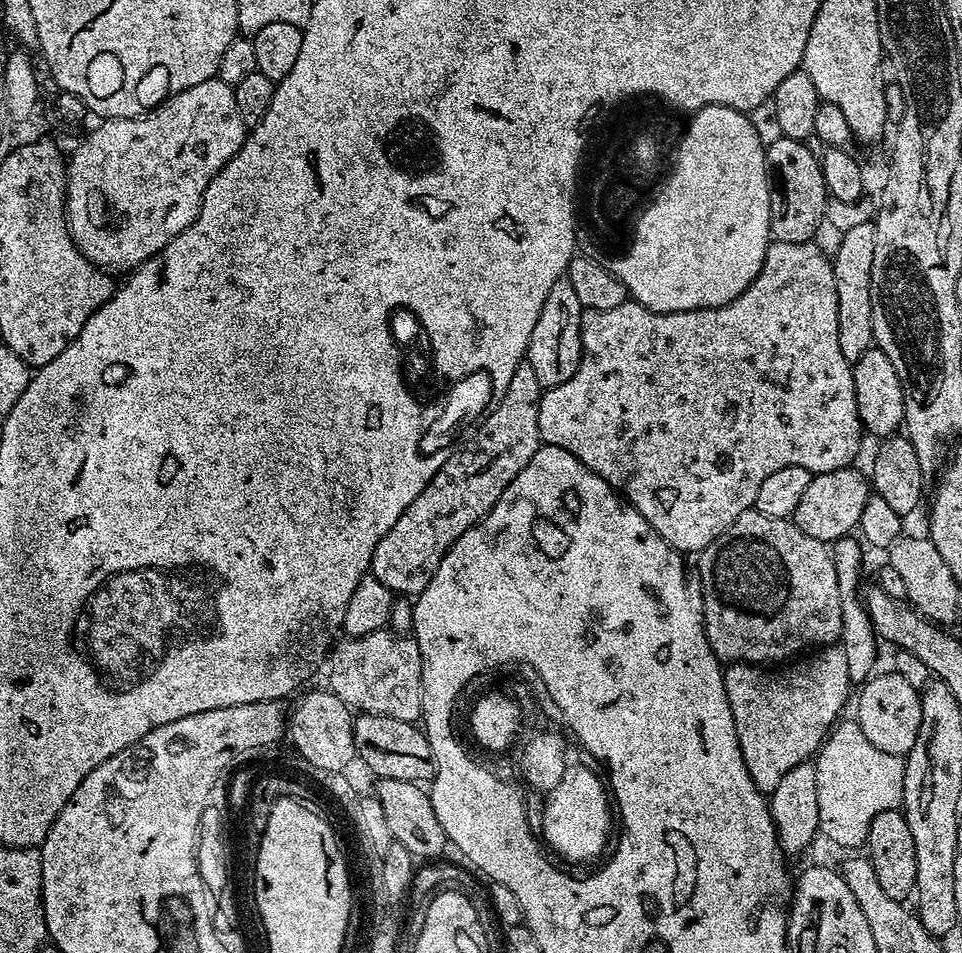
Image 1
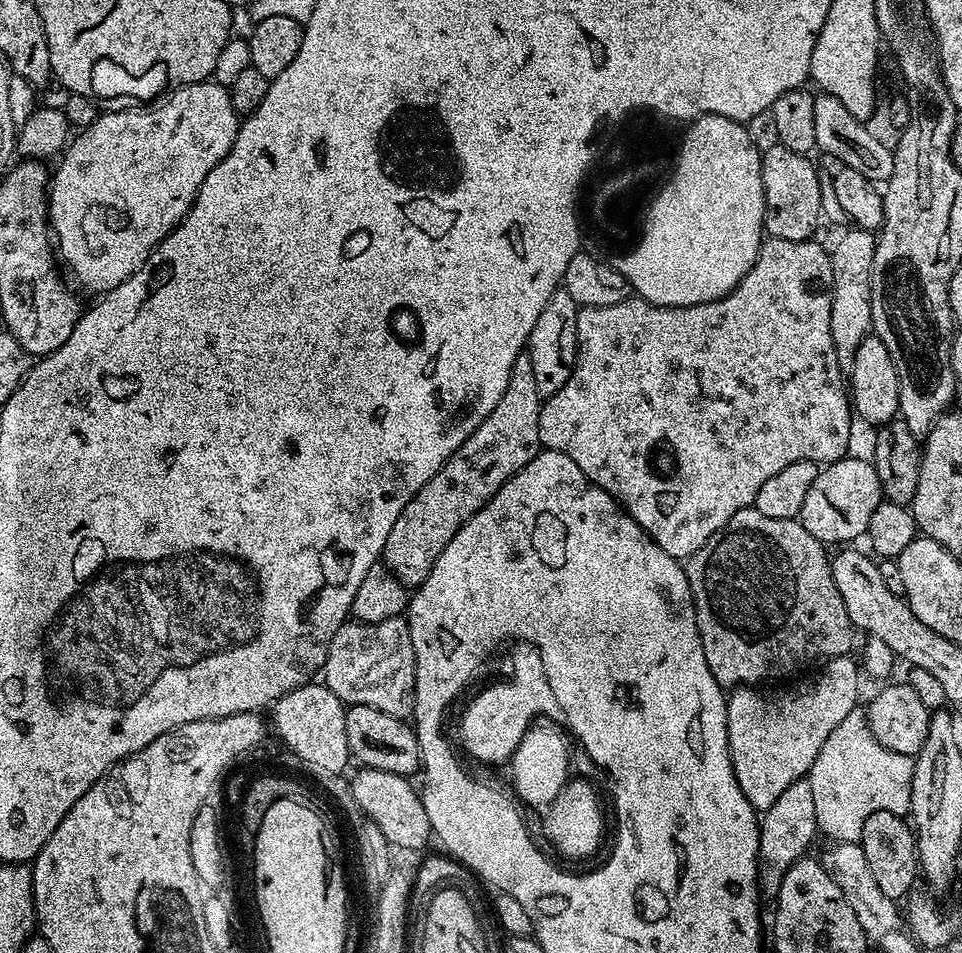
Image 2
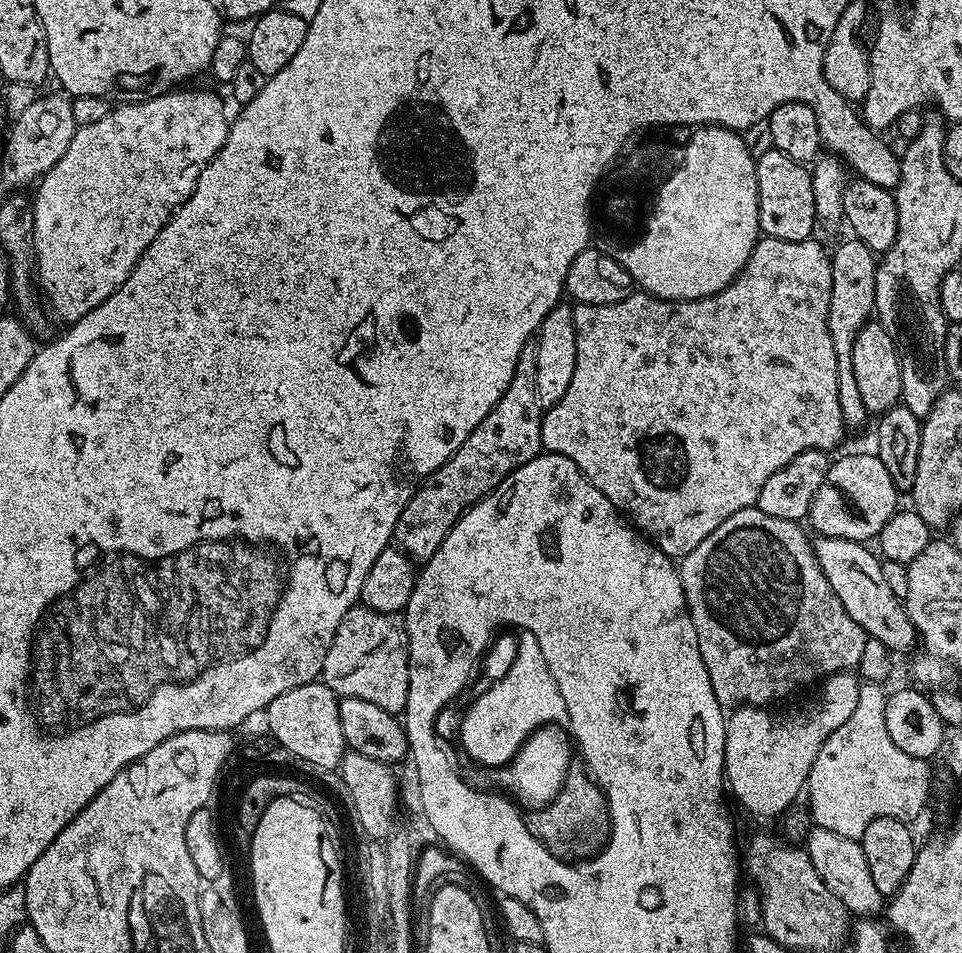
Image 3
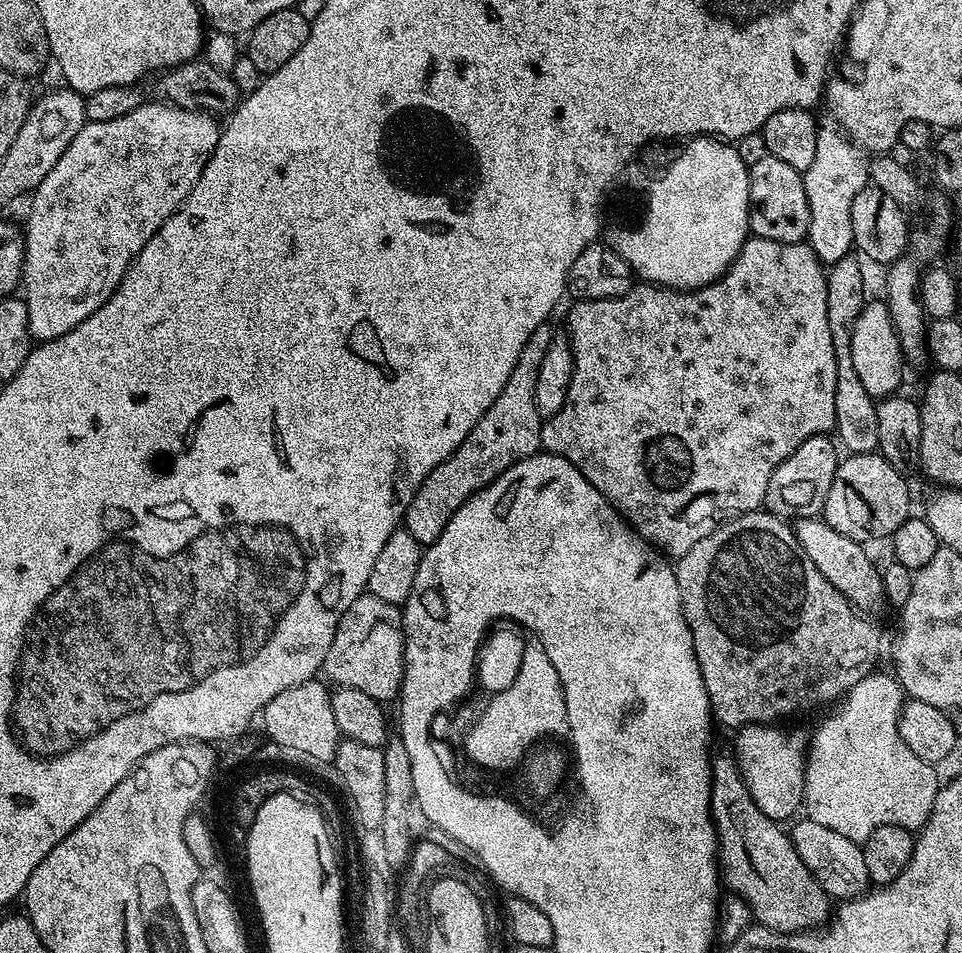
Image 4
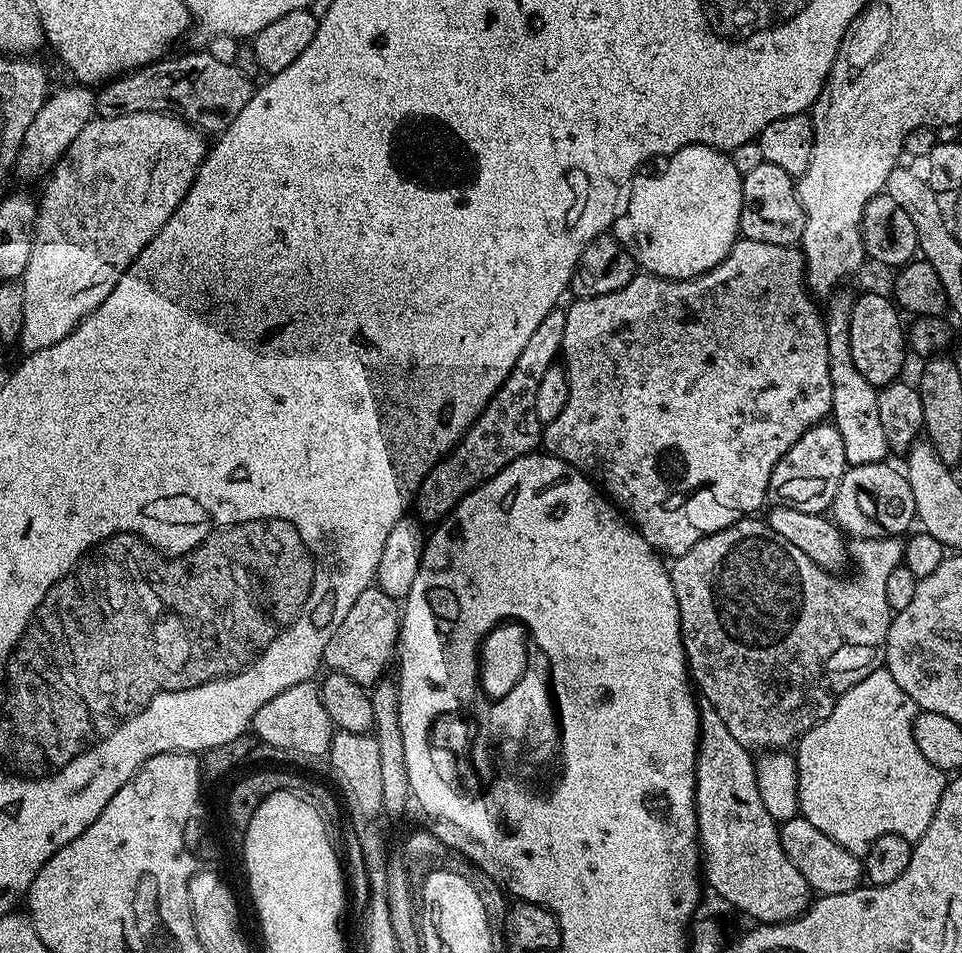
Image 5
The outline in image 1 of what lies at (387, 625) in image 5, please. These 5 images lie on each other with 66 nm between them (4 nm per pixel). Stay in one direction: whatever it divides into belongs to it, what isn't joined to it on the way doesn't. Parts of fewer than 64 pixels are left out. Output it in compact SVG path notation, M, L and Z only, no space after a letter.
M388 631L341 639L341 644L337 643L330 652L327 687L357 713L382 714L386 718L398 718L402 722L416 724L422 716L422 654L418 650L415 635L395 636Z

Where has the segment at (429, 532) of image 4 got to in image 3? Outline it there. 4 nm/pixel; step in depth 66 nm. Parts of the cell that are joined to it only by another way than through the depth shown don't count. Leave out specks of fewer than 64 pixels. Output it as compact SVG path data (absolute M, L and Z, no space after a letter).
M529 342L518 354L518 366L514 366L514 378L506 386L506 394L498 398L494 410L478 422L478 426L458 446L458 450L434 474L425 478L420 489L406 502L406 510L396 523L395 543L414 562L428 560L442 546L446 534L462 518L472 505L489 496L518 466L540 455L540 417L542 409L536 397L538 382L538 354L536 344Z

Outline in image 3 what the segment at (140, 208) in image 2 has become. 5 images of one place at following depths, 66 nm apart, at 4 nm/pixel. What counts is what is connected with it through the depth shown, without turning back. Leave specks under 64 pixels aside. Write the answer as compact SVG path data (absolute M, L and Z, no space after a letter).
M169 90L161 96L149 96L147 100L121 103L121 108L113 107L98 122L77 127L70 146L67 147L62 158L55 162L53 168L41 176L35 185L36 201L33 199L30 204L34 280L50 312L50 307L52 307L53 314L58 319L64 320L63 322L80 320L86 314L90 314L90 310L94 310L99 304L106 302L106 298L110 298L110 294L114 294L114 290L118 290L118 286L122 286L122 282L126 282L126 278L134 270L138 258L142 258L142 254L148 249L150 242L154 242L154 238L158 238L158 230L162 230L162 226L166 226L168 219L188 201L198 182L198 174L202 174L202 170L206 170L206 166L214 158L214 154L218 154L218 150L222 150L230 127L230 112L228 116L223 102L212 92L180 91L184 90Z

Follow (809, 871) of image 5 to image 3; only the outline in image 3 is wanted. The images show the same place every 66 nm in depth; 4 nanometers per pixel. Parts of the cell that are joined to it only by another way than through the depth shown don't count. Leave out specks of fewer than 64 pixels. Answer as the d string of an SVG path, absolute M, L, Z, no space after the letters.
M813 827L808 836L806 847L810 862L814 862L814 870L818 870L818 878L838 894L842 906L848 908L849 913L856 918L872 918L876 911L883 909L886 897L874 886L874 877L870 875L870 866L866 866L866 854L862 854L859 840L842 838L834 834L834 830Z

